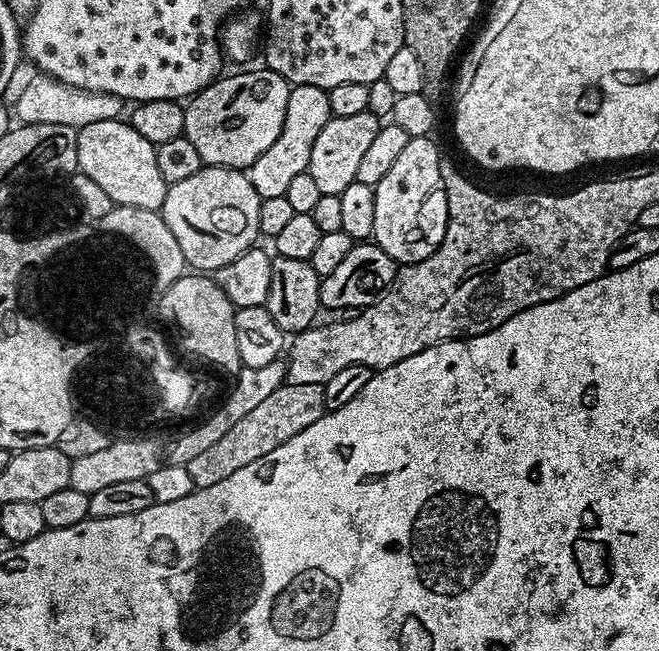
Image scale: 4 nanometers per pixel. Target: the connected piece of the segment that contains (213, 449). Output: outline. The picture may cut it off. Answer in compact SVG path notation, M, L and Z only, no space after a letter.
M286 382L281 388L274 390L274 394L267 396L255 410L250 410L250 414L242 418L242 422L230 426L229 432L220 441L214 442L214 446L208 447L202 454L197 454L187 465L190 470L190 478L194 478L197 488L215 486L217 482L222 482L222 478L230 478L230 474L242 470L242 466L250 466L250 462L258 462L258 458L270 454L270 450L278 450L282 442L290 442L290 438L294 438L294 434L302 434L306 426L314 426L314 422L318 422L318 418L322 418L325 411L322 384L298 386Z

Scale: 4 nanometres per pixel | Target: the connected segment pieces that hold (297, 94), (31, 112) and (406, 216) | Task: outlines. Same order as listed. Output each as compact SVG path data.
M298 84L289 91L286 122L282 122L282 134L274 138L274 146L270 146L266 154L262 154L246 169L247 178L261 200L284 196L293 178L308 171L310 150L314 150L314 142L318 139L318 134L322 134L322 126L326 126L326 122L332 117L330 98L325 89Z
M38 74L27 84L27 89L23 95L19 96L14 107L14 116L20 124L41 124L42 126L70 126L77 130L90 126L90 122L106 122L107 120L121 119L120 111L126 108L126 101L118 98L114 94L105 92L87 92L81 88L75 88L69 84L63 84L61 80L54 79L53 76Z
M431 135L413 136L406 142L402 154L382 182L374 185L374 230L371 239L397 265L417 264L431 254L433 241L428 241L420 233L420 211L432 191L441 187L440 162L442 153L438 145L432 141Z

